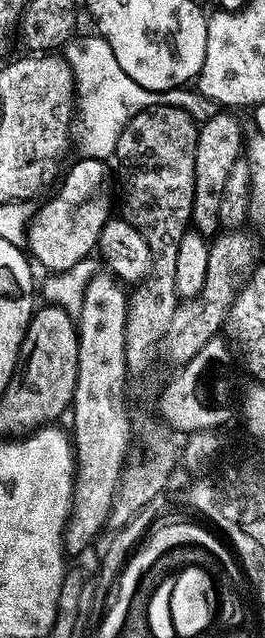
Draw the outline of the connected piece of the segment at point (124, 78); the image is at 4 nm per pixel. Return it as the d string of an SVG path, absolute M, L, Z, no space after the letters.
M97 33L77 35L63 49L64 61L71 69L75 85L76 137L78 154L88 159L110 160L116 151L117 139L124 127L141 111L153 106L173 106L194 119L197 123L207 121L219 112L215 101L203 96L196 88L179 86L169 91L151 92L133 82L117 63L117 57L109 43Z

